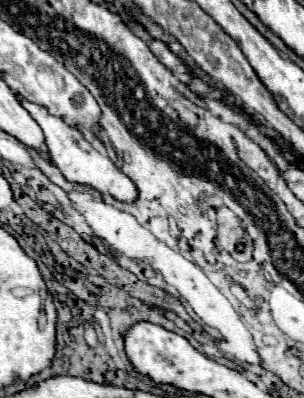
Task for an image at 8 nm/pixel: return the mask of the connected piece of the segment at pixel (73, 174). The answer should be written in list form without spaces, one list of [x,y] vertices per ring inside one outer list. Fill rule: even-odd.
[[[18,96],[18,100],[22,102],[22,106],[32,114],[32,118],[40,124],[40,128],[44,130],[44,136],[46,136],[46,146],[50,150],[50,156],[52,156],[52,162],[58,166],[58,170],[64,174],[64,178],[68,182],[74,182],[74,184],[82,184],[82,186],[90,186],[94,190],[98,190],[100,194],[104,196],[112,196],[120,202],[128,202],[132,204],[138,196],[138,188],[136,184],[132,184],[132,180],[128,180],[128,176],[124,176],[124,172],[118,170],[118,166],[108,158],[106,152],[102,152],[100,148],[92,146],[78,128],[72,128],[68,124],[64,124],[62,118],[56,118],[56,116],[50,116],[46,108],[40,108],[24,98]]]

